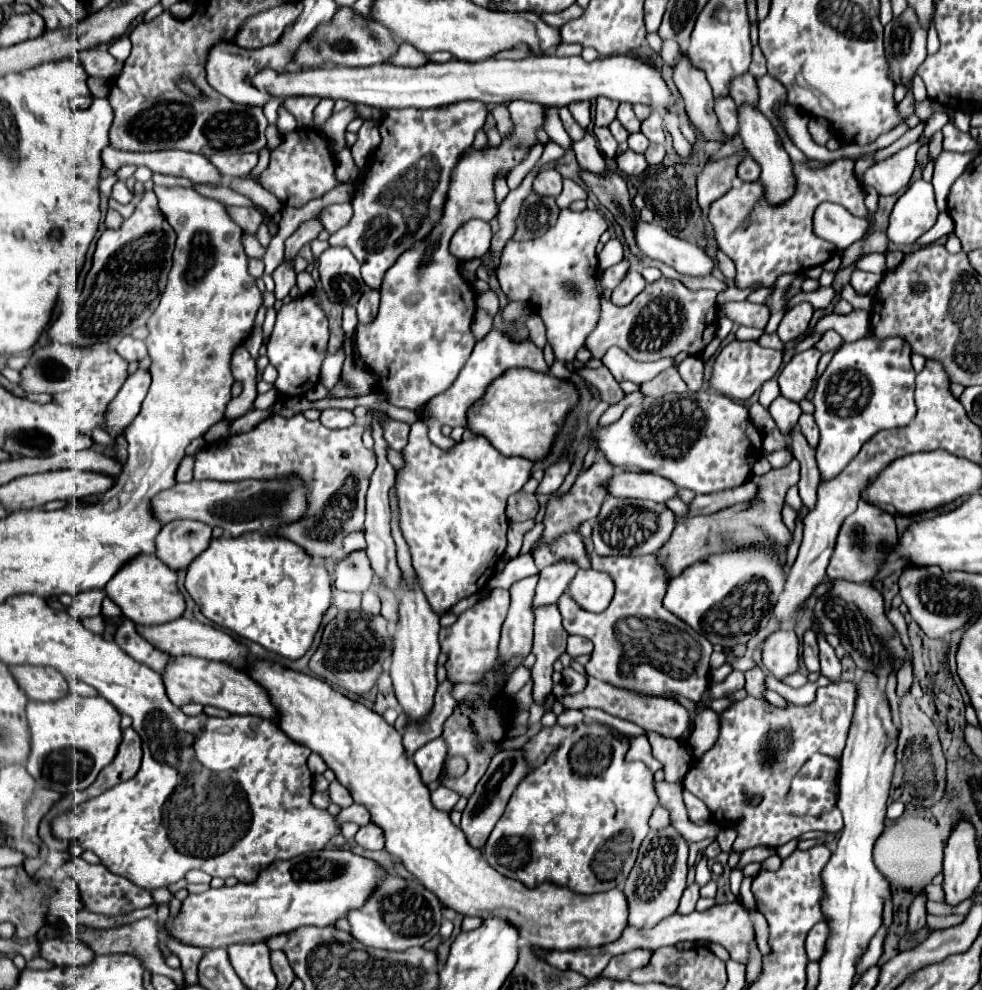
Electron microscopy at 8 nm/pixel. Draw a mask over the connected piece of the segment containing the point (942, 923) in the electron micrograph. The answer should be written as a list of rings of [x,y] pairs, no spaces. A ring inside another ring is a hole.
[[[927,913],[926,924],[932,929],[948,928],[960,924],[964,918],[964,915],[934,916]]]

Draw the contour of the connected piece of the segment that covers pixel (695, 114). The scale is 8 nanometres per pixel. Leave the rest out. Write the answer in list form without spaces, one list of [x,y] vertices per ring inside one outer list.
[[[681,50],[681,56],[677,58],[673,66],[673,82],[681,96],[685,98],[685,110],[697,128],[697,132],[703,136],[705,142],[721,142],[723,132],[719,128],[717,116],[713,112],[713,92],[707,84],[707,78],[703,76],[701,68],[695,68],[691,64],[687,50]]]

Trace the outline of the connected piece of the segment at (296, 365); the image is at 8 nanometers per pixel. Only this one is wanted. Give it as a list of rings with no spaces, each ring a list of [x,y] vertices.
[[[303,294],[279,308],[275,330],[267,344],[267,356],[269,362],[279,372],[275,380],[275,388],[283,396],[289,398],[305,396],[305,392],[309,392],[319,382],[321,362],[327,356],[327,340],[329,340],[327,318],[313,294]]]

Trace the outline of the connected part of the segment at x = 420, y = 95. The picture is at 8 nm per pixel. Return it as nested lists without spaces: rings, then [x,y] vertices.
[[[531,56],[527,60],[481,60],[481,62],[465,62],[465,60],[449,60],[445,64],[425,64],[417,68],[403,68],[403,66],[391,66],[391,64],[373,64],[371,68],[311,68],[301,72],[285,72],[277,74],[273,70],[263,70],[253,78],[253,84],[267,90],[271,96],[319,96],[319,98],[345,98],[353,104],[367,104],[381,110],[389,108],[437,108],[447,106],[463,100],[481,100],[485,104],[509,104],[511,100],[531,100],[543,106],[569,106],[573,102],[583,100],[595,100],[599,96],[605,96],[609,100],[617,102],[629,102],[629,104],[647,104],[655,110],[667,110],[673,106],[673,94],[667,88],[665,80],[661,78],[661,72],[649,64],[645,64],[639,58],[633,56],[607,56],[597,58],[593,62],[585,62],[581,56]]]

